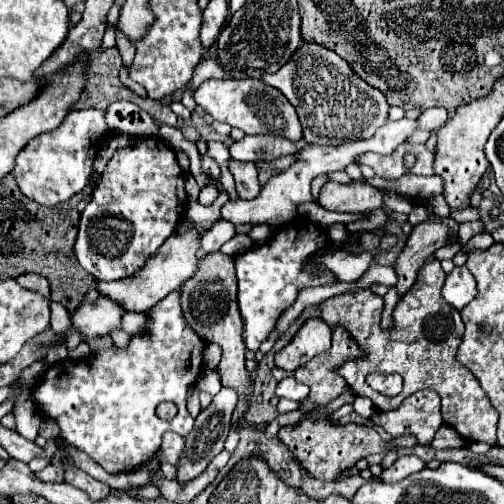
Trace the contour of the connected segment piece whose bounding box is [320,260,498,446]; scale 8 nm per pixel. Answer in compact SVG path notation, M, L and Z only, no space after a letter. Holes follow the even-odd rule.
M434 260L424 264L418 270L418 278L414 286L400 298L394 308L394 330L384 332L380 328L380 314L382 314L382 298L376 296L372 290L358 290L358 292L344 292L334 296L322 304L320 318L330 324L342 324L350 336L358 342L358 346L366 352L366 358L346 362L338 368L348 382L348 386L358 396L368 396L374 406L382 412L394 410L408 398L412 392L420 388L436 390L442 398L442 418L448 426L452 426L464 440L468 442L486 442L496 446L496 424L498 412L492 408L486 392L480 388L478 380L472 378L470 370L456 360L456 350L460 346L464 324L460 312L454 310L450 304L444 302L440 290L444 286L446 272L442 270L440 262ZM380 372L380 374L400 374L404 378L404 388L398 396L384 396L372 390L366 384L366 374Z

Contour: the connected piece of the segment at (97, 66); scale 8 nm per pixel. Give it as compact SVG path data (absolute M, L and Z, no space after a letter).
M116 48L98 52L90 62L90 82L74 108L106 108L116 100L130 100L138 104L138 100L142 98L138 98L118 80L120 66L122 58Z

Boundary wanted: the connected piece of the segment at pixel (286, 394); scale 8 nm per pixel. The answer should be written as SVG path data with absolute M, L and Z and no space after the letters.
M292 376L284 378L276 386L276 396L278 398L292 398L292 400L304 400L308 396L308 388L300 382L296 382Z

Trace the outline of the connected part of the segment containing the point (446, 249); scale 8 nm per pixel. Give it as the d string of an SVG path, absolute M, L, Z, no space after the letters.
M452 242L447 246L442 246L442 248L438 249L433 256L439 260L452 260L452 258L461 250L464 250L464 248L460 242Z

